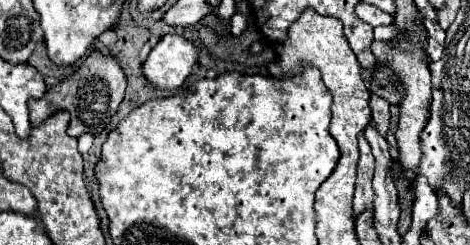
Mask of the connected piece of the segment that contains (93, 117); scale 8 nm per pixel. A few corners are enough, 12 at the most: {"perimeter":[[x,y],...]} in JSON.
{"perimeter":[[93,50],[29,100],[31,124],[71,114],[69,134],[99,134],[125,96],[115,56]]}

